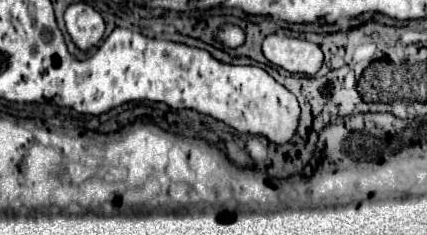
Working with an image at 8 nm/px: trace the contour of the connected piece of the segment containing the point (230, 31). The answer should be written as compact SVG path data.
M226 24L226 26L222 26L220 32L218 32L218 40L220 40L222 44L226 44L226 46L236 48L236 46L240 46L240 44L244 42L244 32L242 32L238 26Z

